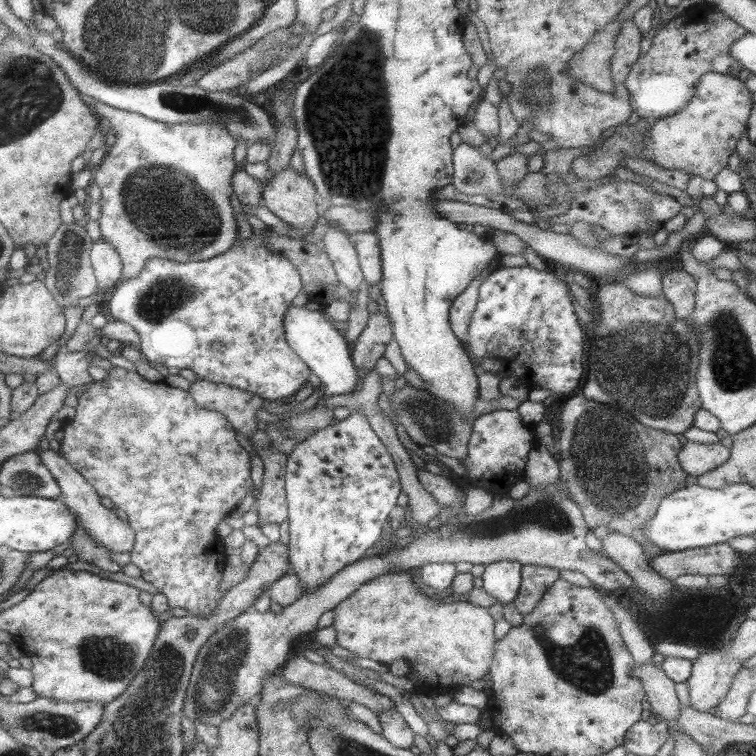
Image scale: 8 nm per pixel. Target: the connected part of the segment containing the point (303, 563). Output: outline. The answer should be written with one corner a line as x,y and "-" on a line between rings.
354,411
347,419
317,431
295,448
289,460
287,491
291,510
291,562
308,593
322,589
377,546
405,490
397,462
376,433
371,418
364,411

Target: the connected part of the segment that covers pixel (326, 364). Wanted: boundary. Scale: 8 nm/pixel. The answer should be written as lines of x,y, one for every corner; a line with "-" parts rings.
292,306
286,314
286,333
290,345
323,382
324,395
354,395
360,386
360,371
354,359
354,344
326,318
324,310
316,312
304,306

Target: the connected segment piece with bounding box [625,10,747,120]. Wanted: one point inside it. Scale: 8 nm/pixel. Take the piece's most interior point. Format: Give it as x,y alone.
662,82

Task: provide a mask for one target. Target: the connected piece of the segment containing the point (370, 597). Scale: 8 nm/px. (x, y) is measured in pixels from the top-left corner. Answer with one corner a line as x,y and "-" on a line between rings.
390,571
386,576
374,578
364,588
349,596
333,612
333,627
338,632
337,644
347,648
358,657
371,658
385,665
396,660
407,660
411,672
416,677
416,688
424,693
436,694
455,691
459,687
470,686
480,680
486,670
493,666
496,652
494,618
486,607
474,606
470,601
442,602
439,597
422,589
414,582
412,572

